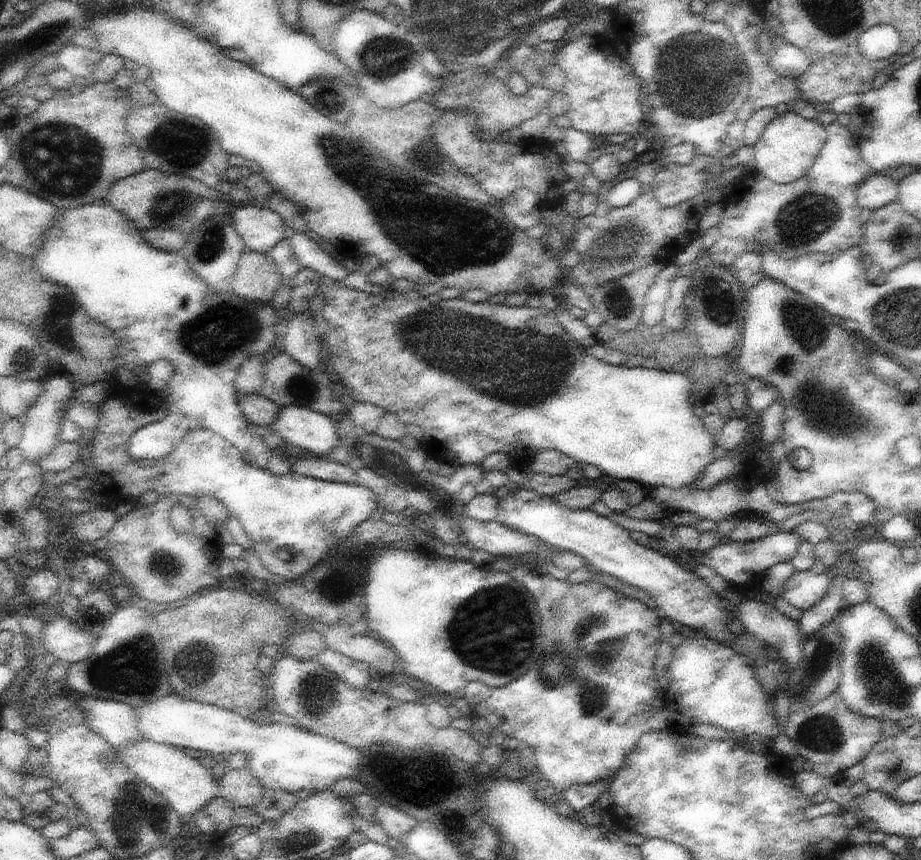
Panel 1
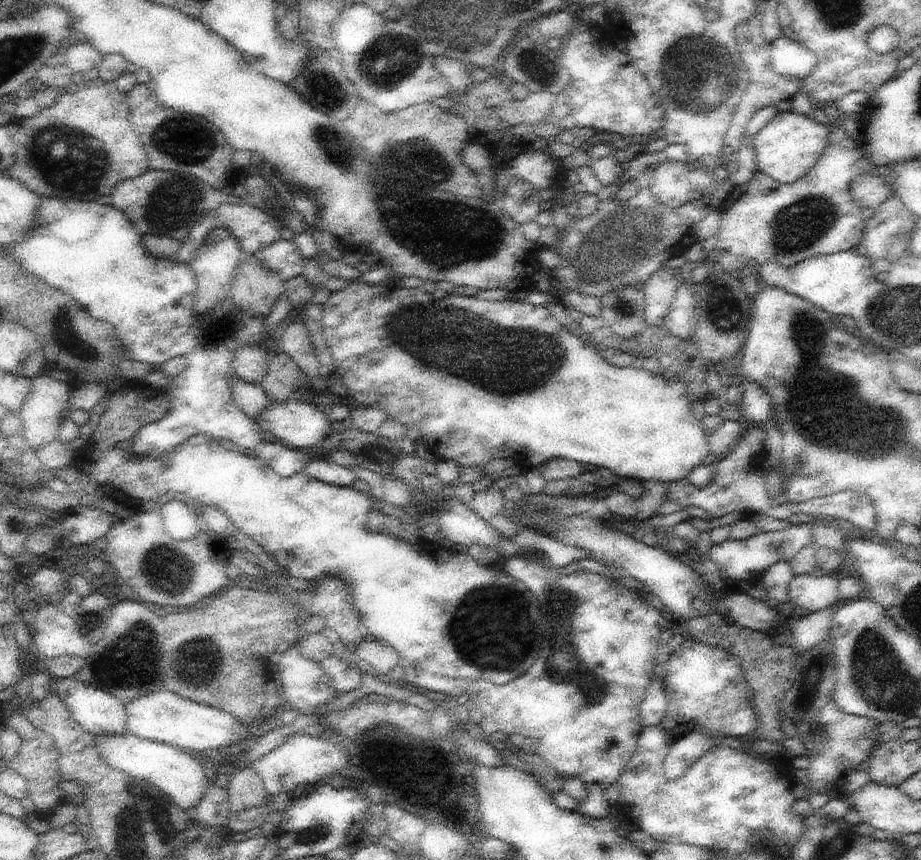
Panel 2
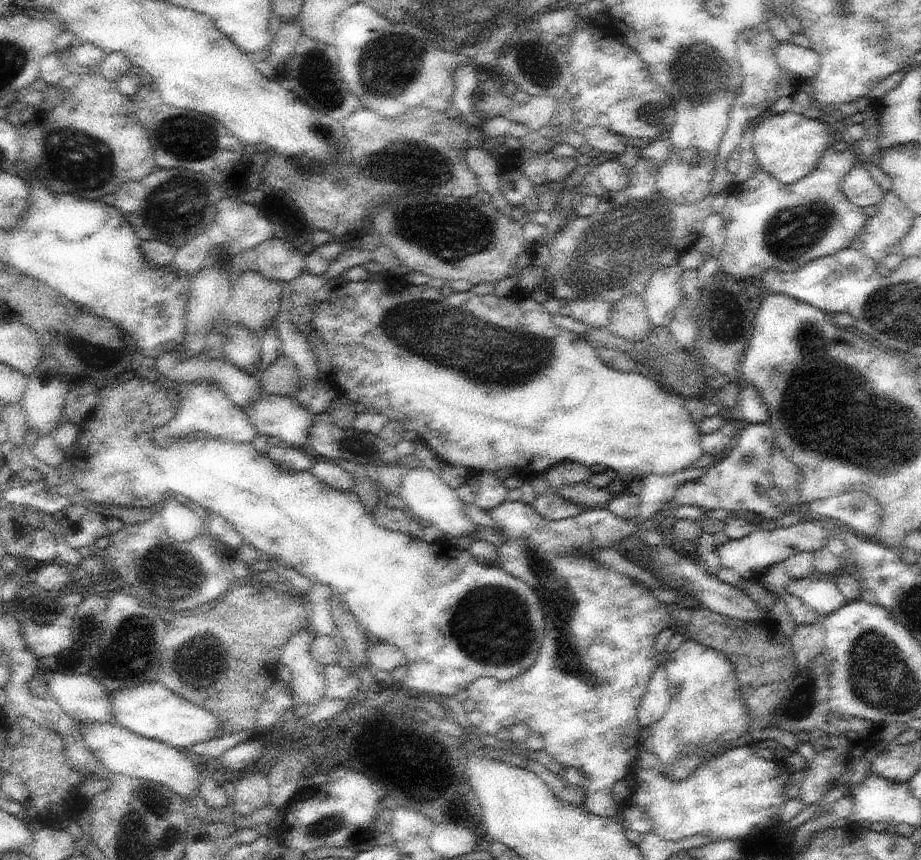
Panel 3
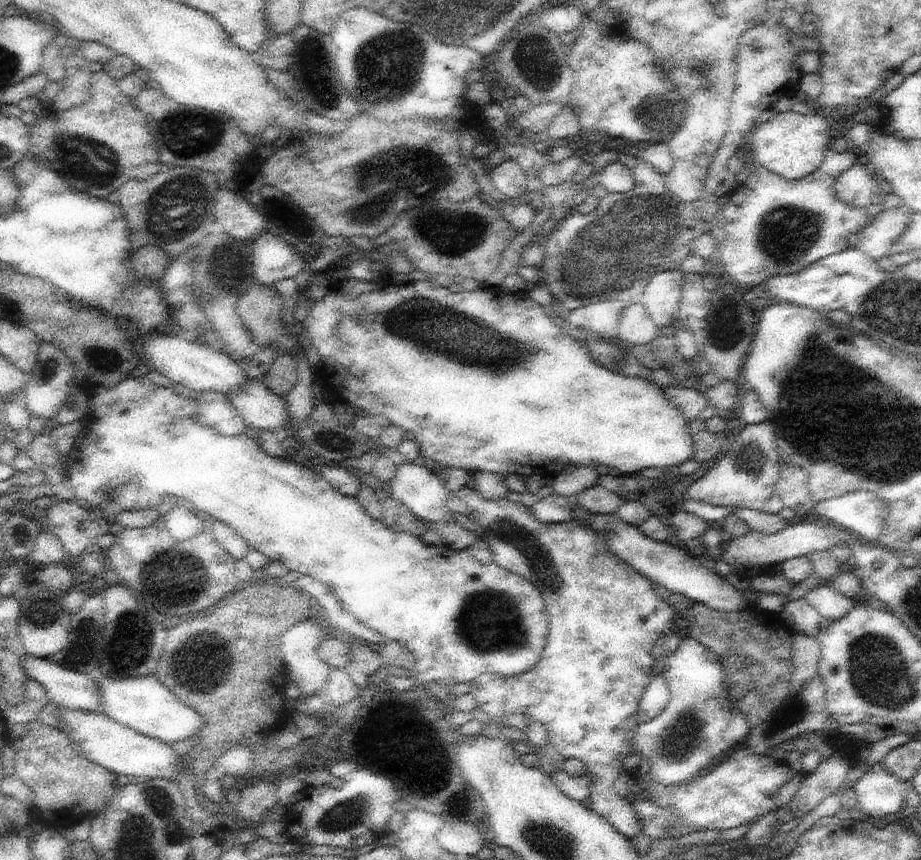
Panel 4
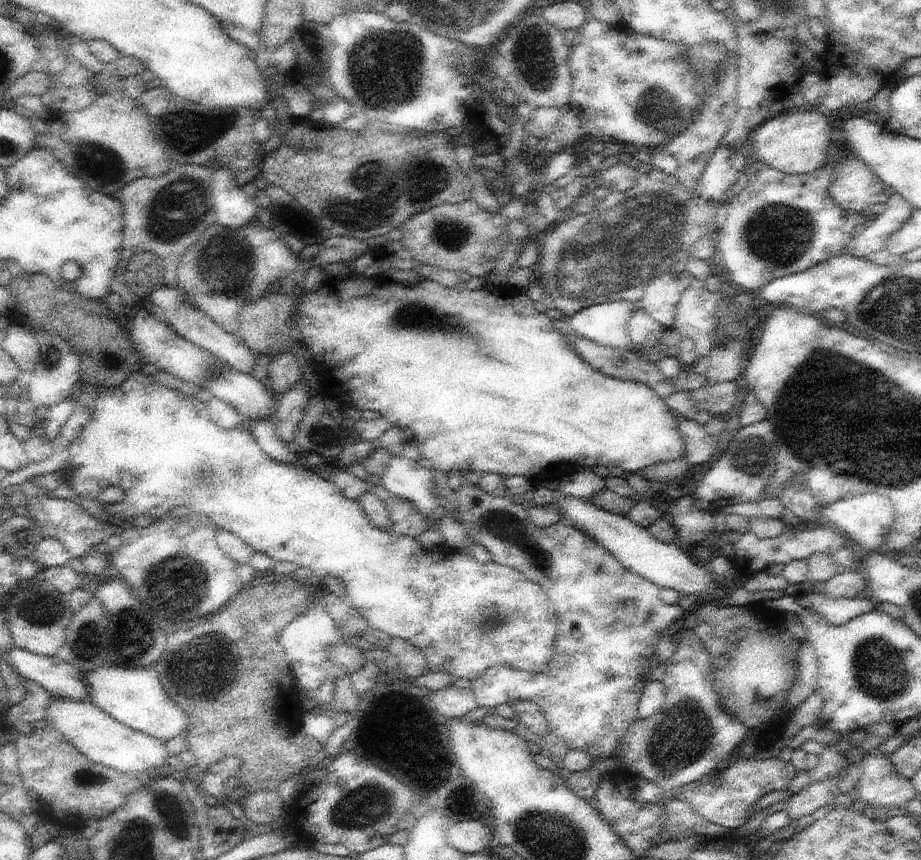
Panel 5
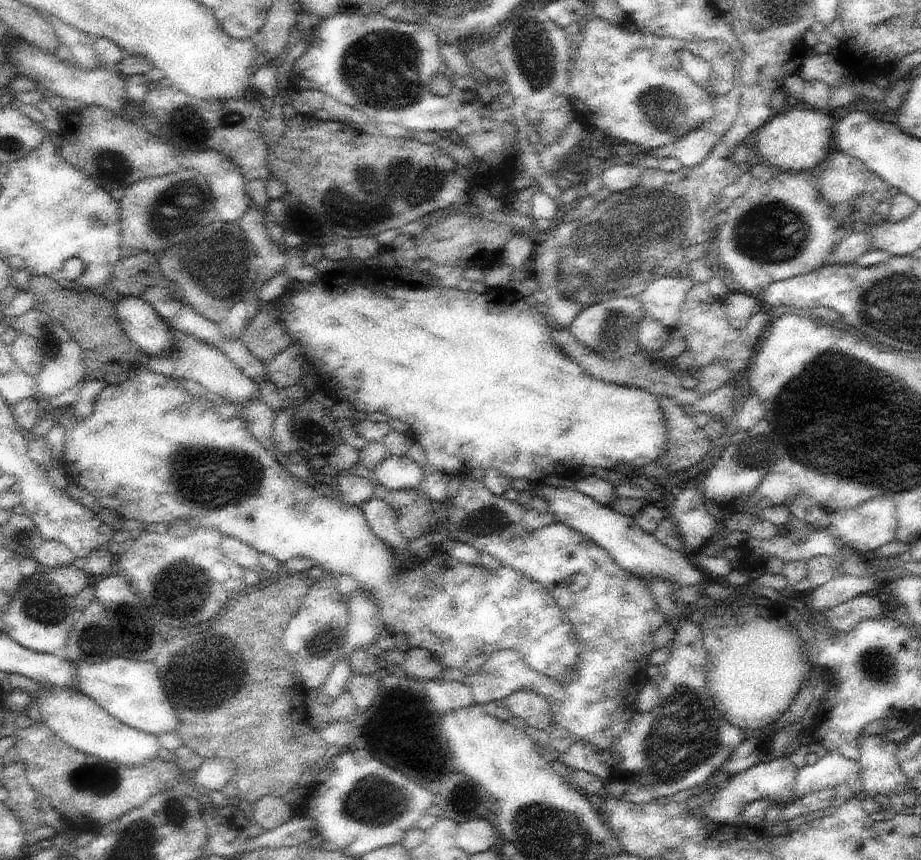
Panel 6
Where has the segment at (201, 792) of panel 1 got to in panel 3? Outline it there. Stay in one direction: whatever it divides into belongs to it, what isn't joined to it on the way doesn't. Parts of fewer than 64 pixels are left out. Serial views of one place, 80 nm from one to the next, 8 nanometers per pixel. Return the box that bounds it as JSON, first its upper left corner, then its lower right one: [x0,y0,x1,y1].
[81,721,201,801]

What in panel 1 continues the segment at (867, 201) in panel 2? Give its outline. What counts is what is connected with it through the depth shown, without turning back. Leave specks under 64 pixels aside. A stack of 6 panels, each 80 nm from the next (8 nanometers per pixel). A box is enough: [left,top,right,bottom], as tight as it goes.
[857,173,899,212]

